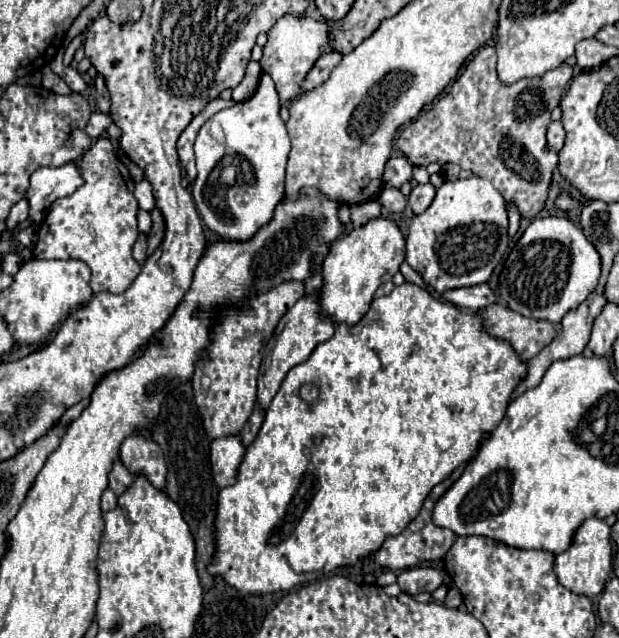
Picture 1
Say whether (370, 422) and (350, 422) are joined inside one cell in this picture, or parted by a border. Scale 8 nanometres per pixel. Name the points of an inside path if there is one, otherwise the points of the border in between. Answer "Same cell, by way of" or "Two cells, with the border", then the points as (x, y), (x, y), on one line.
Same cell, by way of (360, 422)

